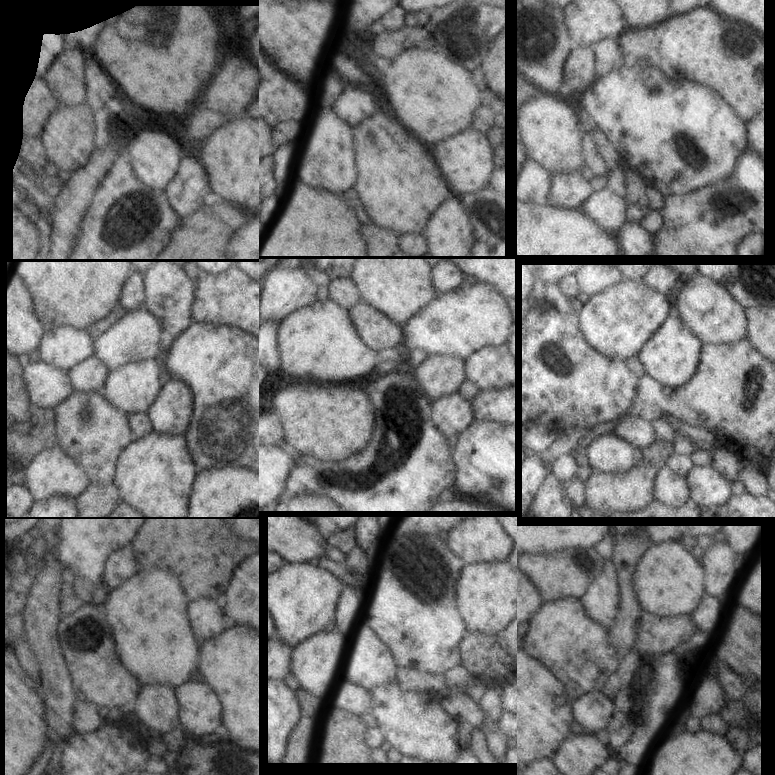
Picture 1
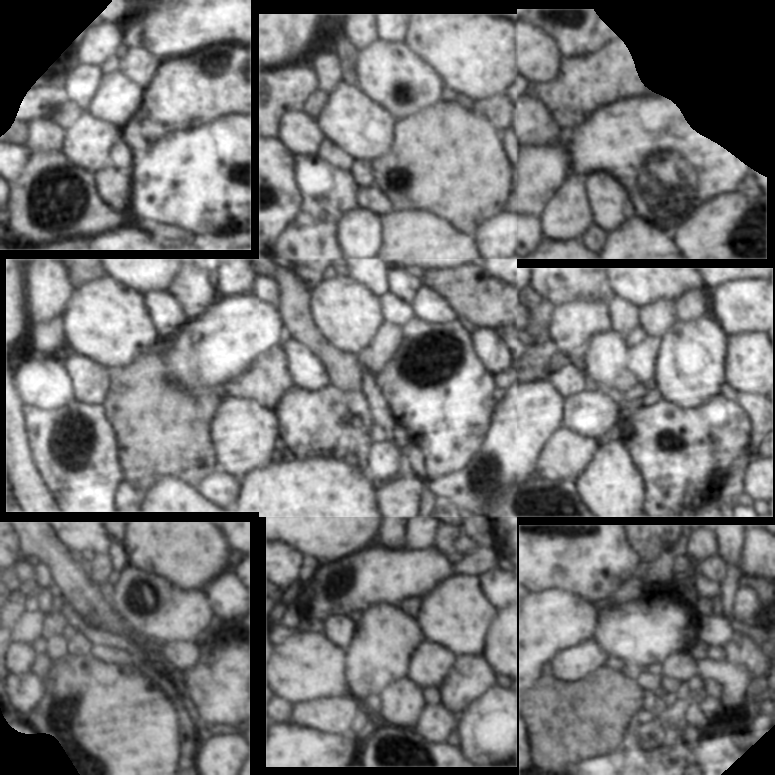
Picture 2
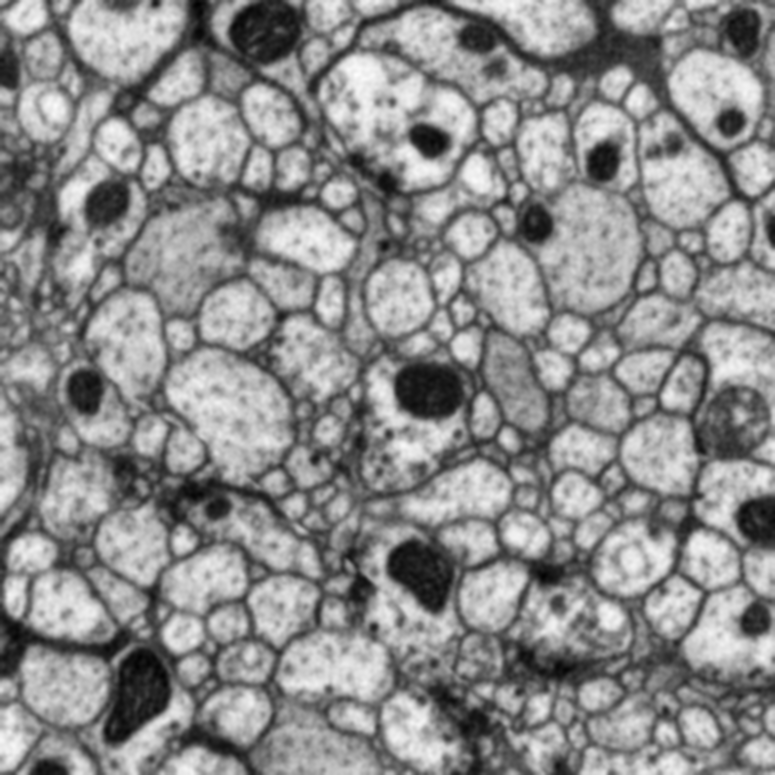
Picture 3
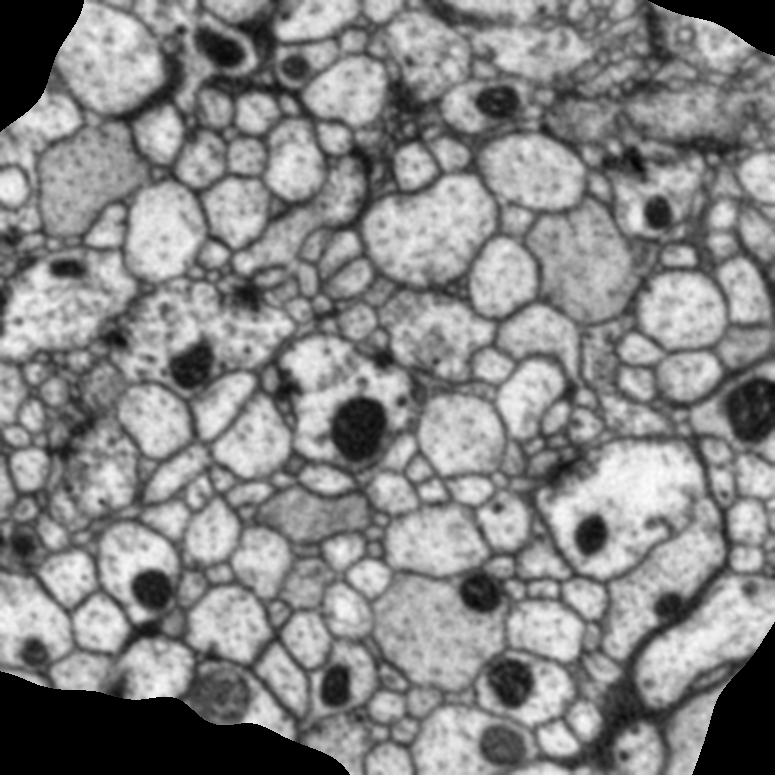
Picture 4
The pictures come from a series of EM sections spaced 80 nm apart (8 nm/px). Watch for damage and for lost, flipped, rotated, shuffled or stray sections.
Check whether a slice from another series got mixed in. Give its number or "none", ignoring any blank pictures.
none

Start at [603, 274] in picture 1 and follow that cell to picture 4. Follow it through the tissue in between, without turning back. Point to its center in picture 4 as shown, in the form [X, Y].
[169, 519]

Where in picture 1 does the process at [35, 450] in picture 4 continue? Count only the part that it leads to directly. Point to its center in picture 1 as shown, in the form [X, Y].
[608, 454]

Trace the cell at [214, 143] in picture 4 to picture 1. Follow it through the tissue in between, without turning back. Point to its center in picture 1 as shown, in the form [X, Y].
[274, 658]

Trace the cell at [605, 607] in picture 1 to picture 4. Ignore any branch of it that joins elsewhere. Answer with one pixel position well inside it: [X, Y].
[488, 366]

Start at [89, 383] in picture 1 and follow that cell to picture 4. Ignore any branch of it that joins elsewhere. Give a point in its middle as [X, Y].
[347, 613]

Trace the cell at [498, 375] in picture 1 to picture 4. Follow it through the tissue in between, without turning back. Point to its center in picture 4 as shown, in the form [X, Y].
[246, 157]

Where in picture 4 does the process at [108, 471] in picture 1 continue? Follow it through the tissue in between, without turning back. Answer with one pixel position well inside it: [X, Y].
[302, 588]

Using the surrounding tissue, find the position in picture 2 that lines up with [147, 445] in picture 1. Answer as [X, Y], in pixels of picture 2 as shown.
[620, 250]

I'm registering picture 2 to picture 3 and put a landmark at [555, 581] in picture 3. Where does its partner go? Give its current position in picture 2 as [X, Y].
[650, 425]

